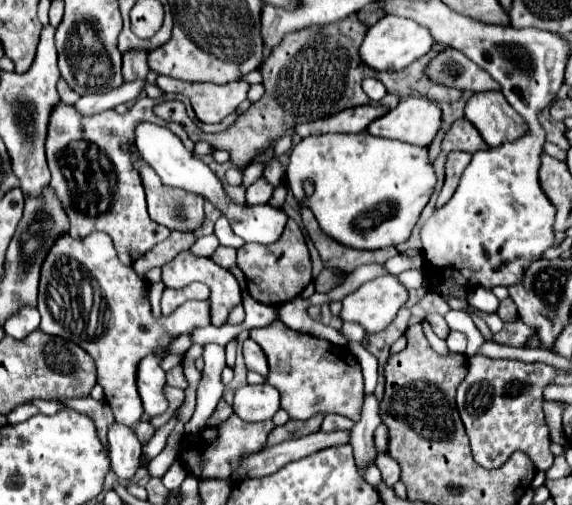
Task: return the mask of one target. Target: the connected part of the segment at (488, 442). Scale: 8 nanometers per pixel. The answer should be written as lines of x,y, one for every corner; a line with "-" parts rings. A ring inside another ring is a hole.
476,355
468,363
468,375
458,387
456,405
470,437
472,455
484,469
502,467
512,453
526,453
538,471
554,463
550,453
550,435
542,413
542,389
552,383
556,369
546,363
524,363
512,359
490,359

